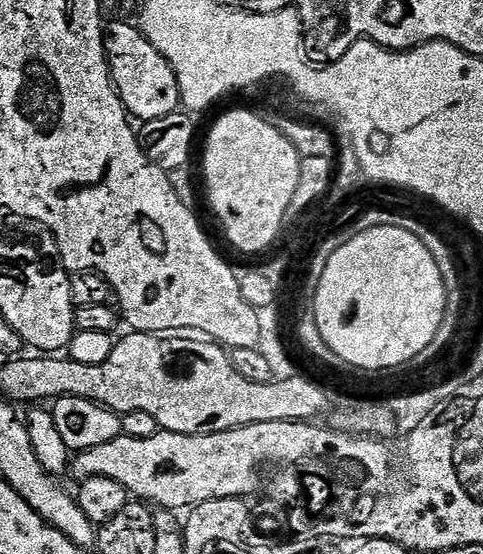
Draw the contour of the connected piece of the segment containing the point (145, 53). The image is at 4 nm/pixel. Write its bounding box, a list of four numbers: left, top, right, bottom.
[104,22,181,123]

